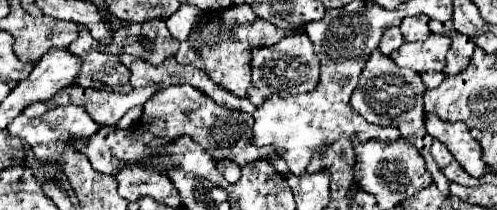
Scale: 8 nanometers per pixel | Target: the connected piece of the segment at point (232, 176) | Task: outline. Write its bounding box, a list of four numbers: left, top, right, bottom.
[217,159,241,183]

